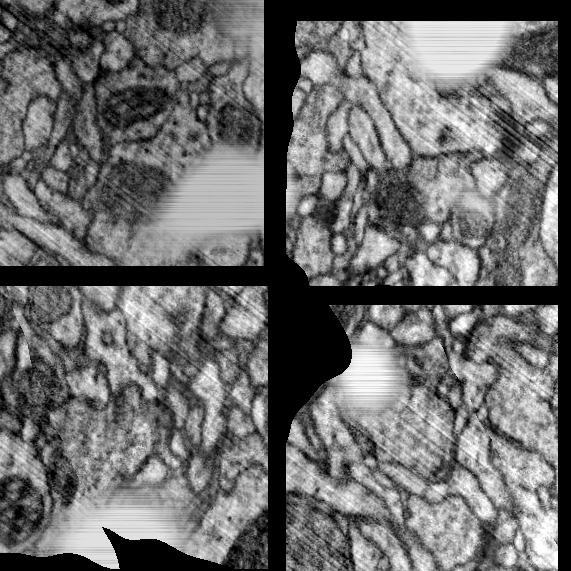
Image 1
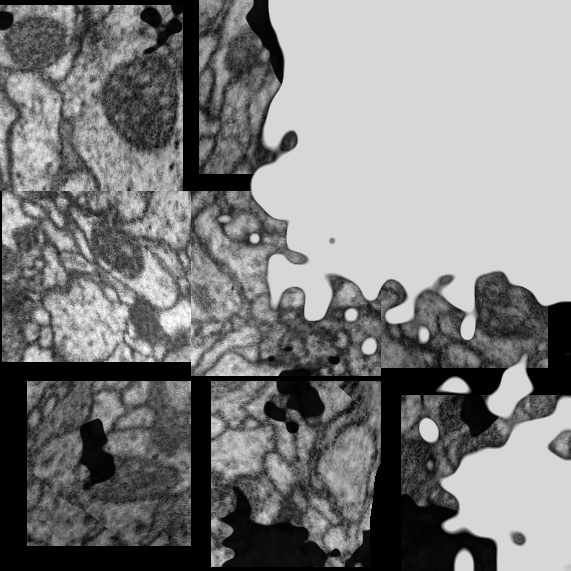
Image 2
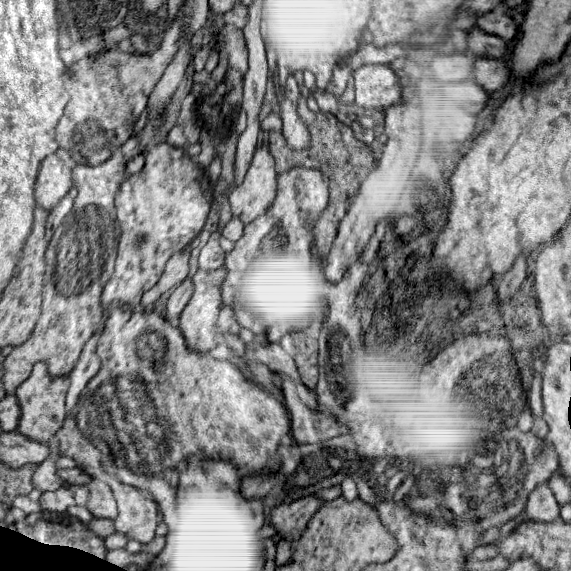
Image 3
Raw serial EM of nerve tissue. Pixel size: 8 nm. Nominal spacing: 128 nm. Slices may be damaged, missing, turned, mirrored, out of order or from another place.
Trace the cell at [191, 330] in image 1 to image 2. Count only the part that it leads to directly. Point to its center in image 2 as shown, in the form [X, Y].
[127, 116]

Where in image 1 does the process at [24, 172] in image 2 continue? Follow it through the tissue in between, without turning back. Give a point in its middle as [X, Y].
[246, 321]

